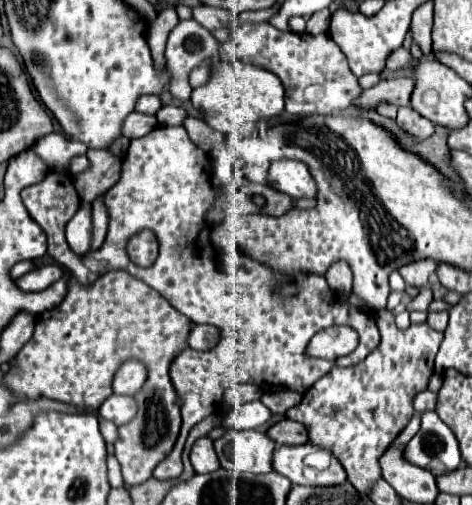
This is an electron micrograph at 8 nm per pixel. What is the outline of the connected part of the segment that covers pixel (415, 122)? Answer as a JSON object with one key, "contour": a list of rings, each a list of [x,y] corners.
{"contour":[[[411,105],[399,107],[397,121],[405,131],[417,135],[417,139],[425,139],[435,131],[435,123],[427,121],[425,117],[419,117],[419,113],[415,113],[415,109],[411,109]]]}

